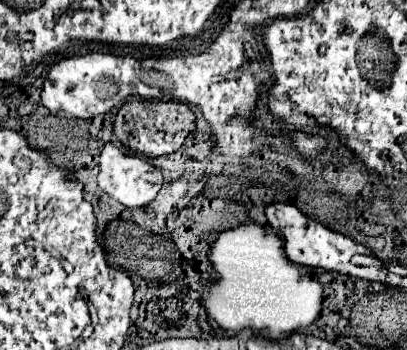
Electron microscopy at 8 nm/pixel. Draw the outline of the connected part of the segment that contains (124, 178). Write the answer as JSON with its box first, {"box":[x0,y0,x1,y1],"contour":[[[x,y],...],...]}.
{"box":[97,142,163,208],"contour":[[[108,142],[101,151],[97,182],[99,182],[101,190],[105,190],[113,200],[121,202],[123,206],[127,206],[127,208],[141,208],[141,206],[147,206],[157,196],[157,192],[163,186],[163,176],[161,176],[161,172],[147,158],[143,158],[139,154],[122,152],[119,147]]]}

